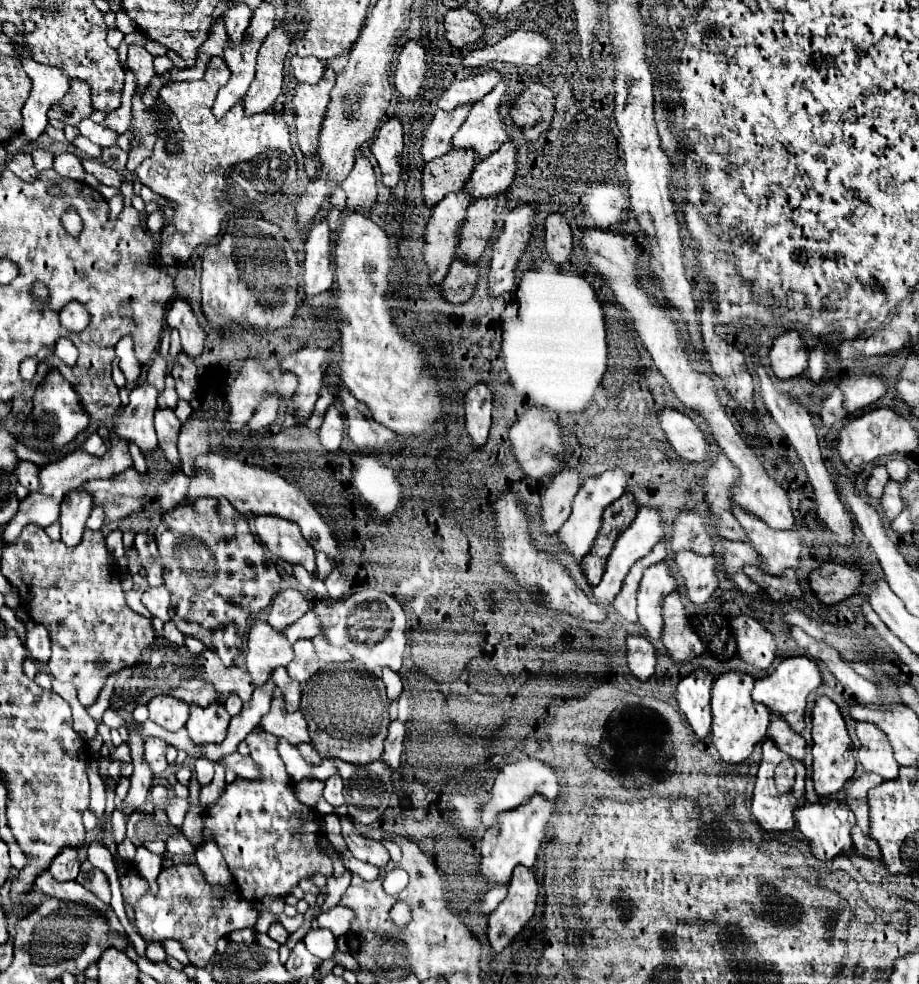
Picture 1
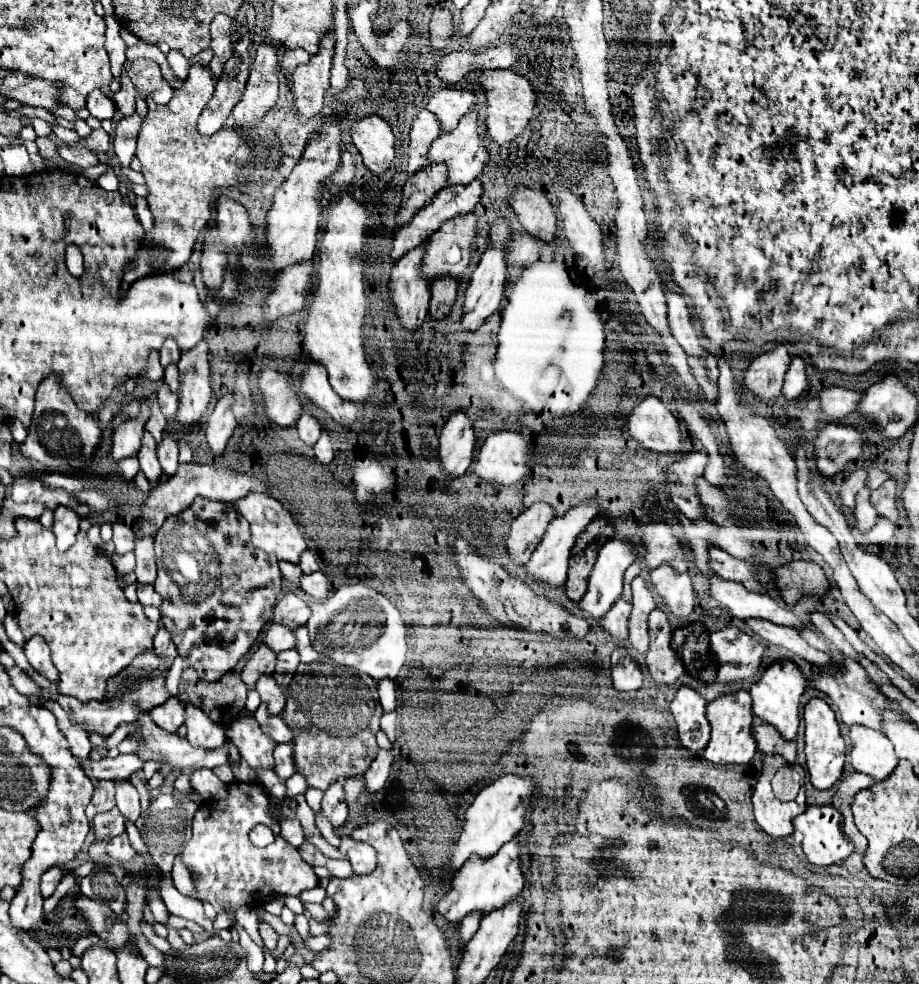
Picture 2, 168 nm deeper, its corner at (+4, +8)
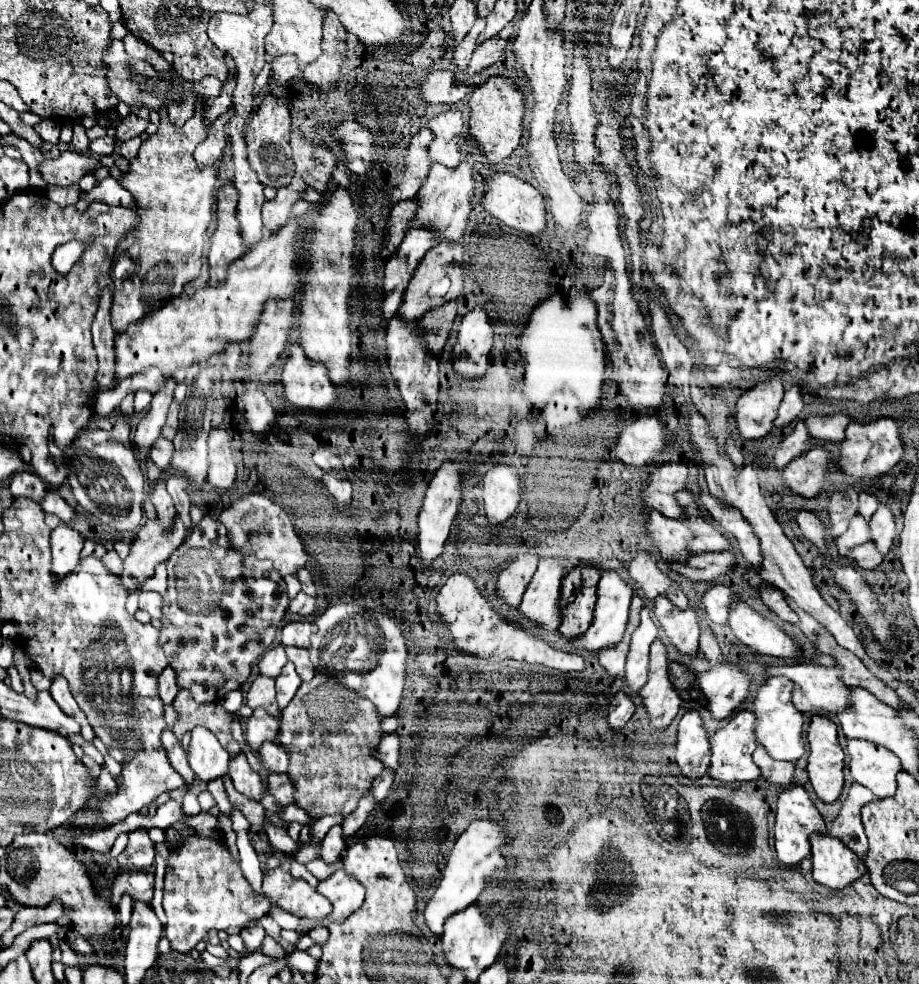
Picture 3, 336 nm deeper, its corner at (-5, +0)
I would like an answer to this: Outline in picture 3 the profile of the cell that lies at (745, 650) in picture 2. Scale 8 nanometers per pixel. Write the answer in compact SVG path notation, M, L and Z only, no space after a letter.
M720 663L698 677L698 685L708 699L706 709L712 719L722 721L734 715L748 695L748 675L738 665Z

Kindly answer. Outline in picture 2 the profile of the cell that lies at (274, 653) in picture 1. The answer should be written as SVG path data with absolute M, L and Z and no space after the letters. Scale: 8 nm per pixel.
M259 643L257 649L247 659L245 669L241 671L241 679L247 683L249 689L253 689L261 675L271 675L275 671L275 665L277 665L277 653L265 643Z

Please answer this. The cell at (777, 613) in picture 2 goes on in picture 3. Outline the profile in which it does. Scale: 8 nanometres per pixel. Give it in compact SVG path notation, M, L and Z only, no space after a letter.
M712 585L704 595L702 595L702 603L704 603L704 611L708 615L710 621L724 625L728 619L728 611L730 605L734 601L740 601L740 595L736 595L730 587L726 585Z

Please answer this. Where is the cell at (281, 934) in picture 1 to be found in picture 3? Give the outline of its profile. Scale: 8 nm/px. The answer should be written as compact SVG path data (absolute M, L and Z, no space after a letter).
M266 937L264 939L264 943L262 943L262 949L260 949L264 955L268 955L268 957L272 957L272 959L278 959L278 957L284 957L284 953L282 953L282 949L280 949L280 945L272 939L272 937Z

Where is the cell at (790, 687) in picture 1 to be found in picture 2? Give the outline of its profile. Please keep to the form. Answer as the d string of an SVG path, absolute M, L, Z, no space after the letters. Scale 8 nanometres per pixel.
M779 659L773 665L769 665L765 669L765 673L761 675L761 679L757 683L753 683L749 689L749 693L753 697L753 713L759 719L775 725L785 739L795 739L797 727L799 727L799 699L801 699L805 687L807 685L805 685L801 667L791 659Z

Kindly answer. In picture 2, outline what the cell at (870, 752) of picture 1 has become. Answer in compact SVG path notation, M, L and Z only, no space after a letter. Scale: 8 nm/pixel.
M851 727L851 765L853 769L871 775L875 781L883 781L897 765L897 755L891 741L869 727Z

